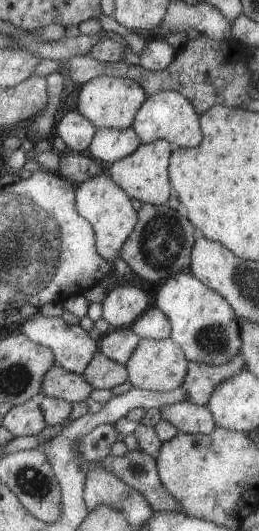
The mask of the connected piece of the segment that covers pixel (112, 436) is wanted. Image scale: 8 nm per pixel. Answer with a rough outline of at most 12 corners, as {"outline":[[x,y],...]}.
{"outline":[[114,424],[98,425],[80,437],[76,453],[104,459],[116,442]]}

